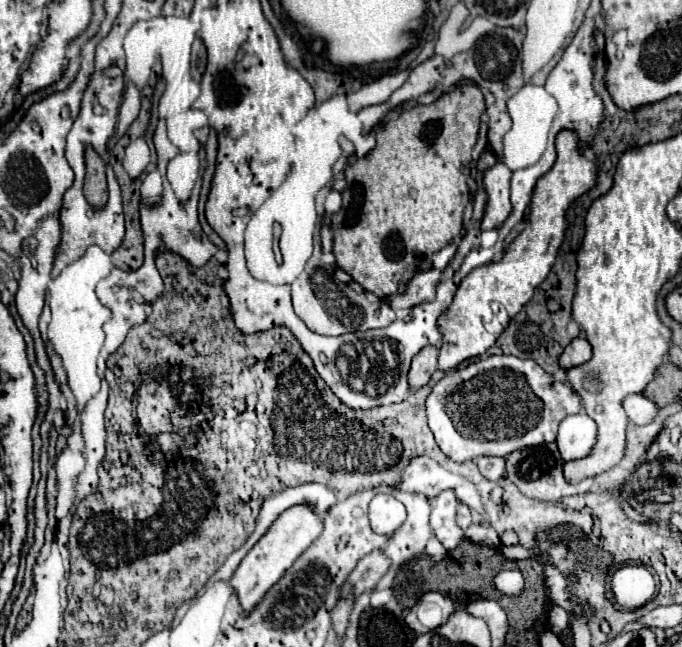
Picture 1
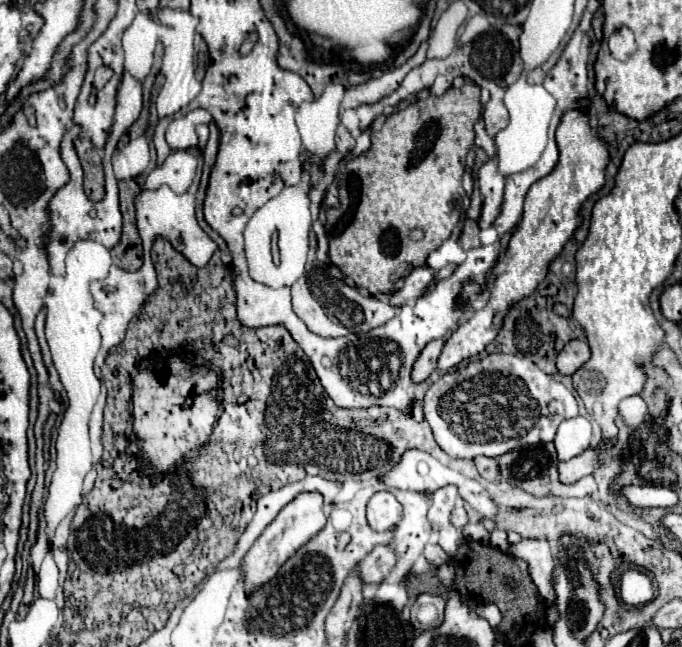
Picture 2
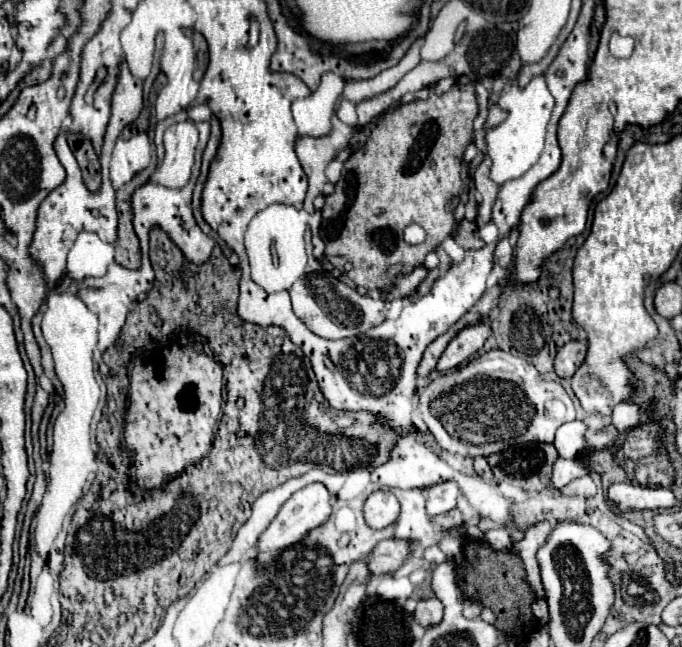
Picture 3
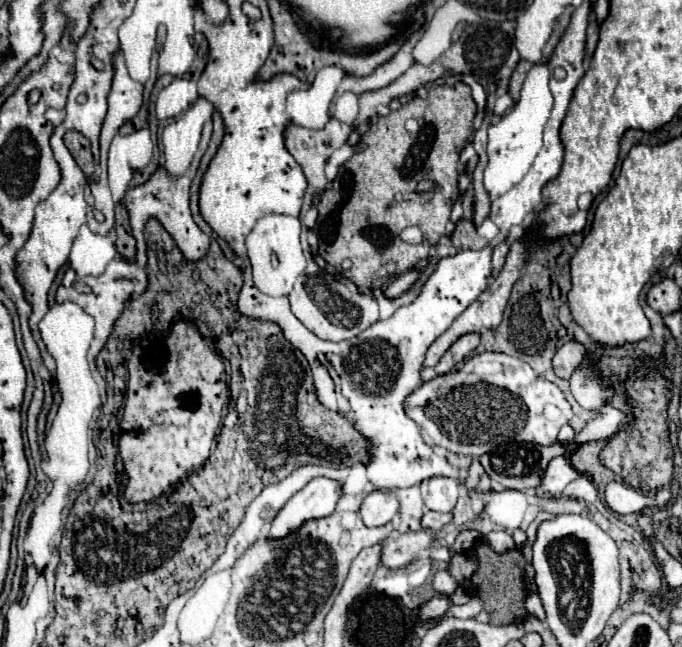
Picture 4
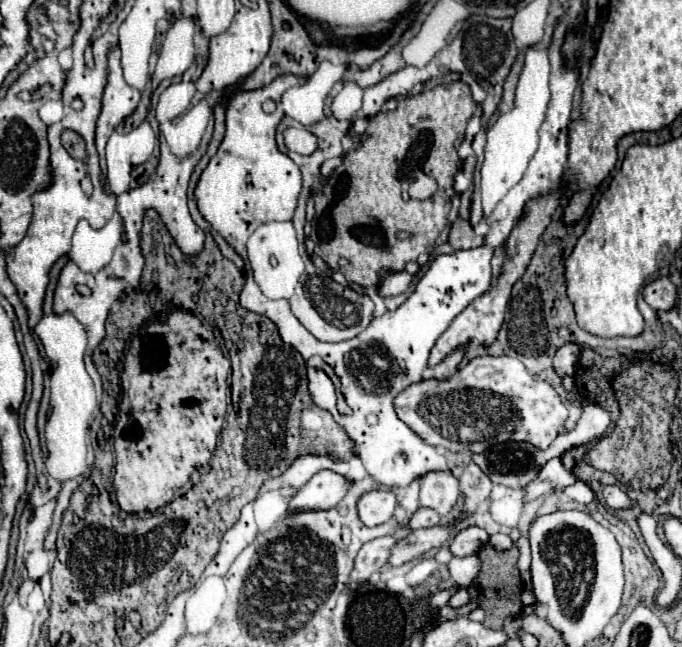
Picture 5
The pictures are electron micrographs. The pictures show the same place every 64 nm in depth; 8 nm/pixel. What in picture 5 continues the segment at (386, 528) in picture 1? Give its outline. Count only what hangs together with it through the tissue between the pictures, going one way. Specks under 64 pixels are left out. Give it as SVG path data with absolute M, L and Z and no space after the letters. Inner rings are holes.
M372 490L358 500L358 514L366 526L384 524L394 516L396 496L392 490Z

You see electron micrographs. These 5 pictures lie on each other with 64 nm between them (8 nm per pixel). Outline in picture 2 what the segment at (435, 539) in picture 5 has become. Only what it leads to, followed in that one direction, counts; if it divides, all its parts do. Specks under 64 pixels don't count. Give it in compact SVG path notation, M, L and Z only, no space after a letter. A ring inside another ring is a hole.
M376 546L358 564L358 572L360 572L360 578L364 580L364 584L378 584L390 574L394 564L396 564L394 552L388 546Z

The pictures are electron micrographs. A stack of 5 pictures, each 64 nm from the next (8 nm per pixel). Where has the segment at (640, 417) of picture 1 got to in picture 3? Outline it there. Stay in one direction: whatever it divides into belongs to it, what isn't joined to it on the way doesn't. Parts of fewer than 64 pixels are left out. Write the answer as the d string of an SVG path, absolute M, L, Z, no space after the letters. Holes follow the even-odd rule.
M620 402L614 408L612 420L614 420L614 426L620 432L626 432L626 430L638 426L638 422L640 422L640 406L638 404L632 404L632 402Z

